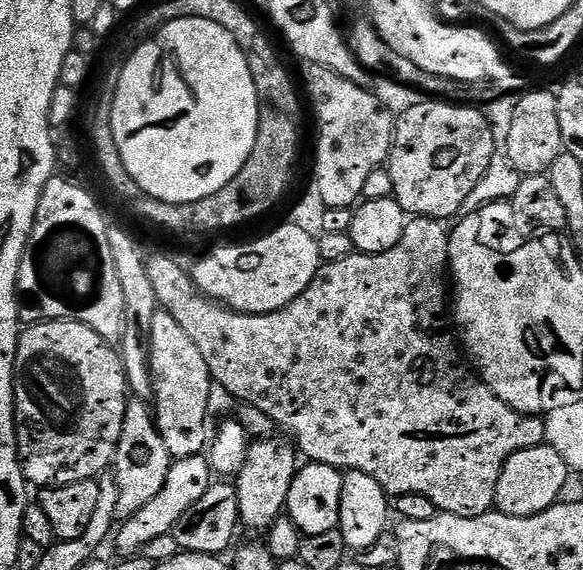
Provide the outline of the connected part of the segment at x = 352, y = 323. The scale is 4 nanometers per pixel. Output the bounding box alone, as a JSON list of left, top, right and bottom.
[146,218,545,517]

